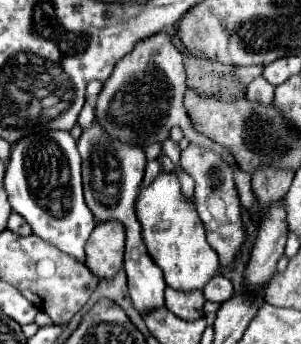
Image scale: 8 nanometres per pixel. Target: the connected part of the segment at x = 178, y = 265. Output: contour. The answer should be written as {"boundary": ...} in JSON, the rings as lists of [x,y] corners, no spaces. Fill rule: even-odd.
{"boundary":[[[160,171],[158,177],[146,189],[140,189],[138,199],[136,199],[136,215],[138,215],[138,221],[142,223],[142,235],[144,235],[148,253],[152,255],[154,263],[164,271],[166,285],[174,289],[182,289],[182,291],[192,291],[192,289],[202,289],[214,277],[220,265],[218,253],[206,241],[206,229],[204,229],[202,219],[198,217],[194,199],[188,199],[182,195],[182,187],[180,187],[176,171]]]}

